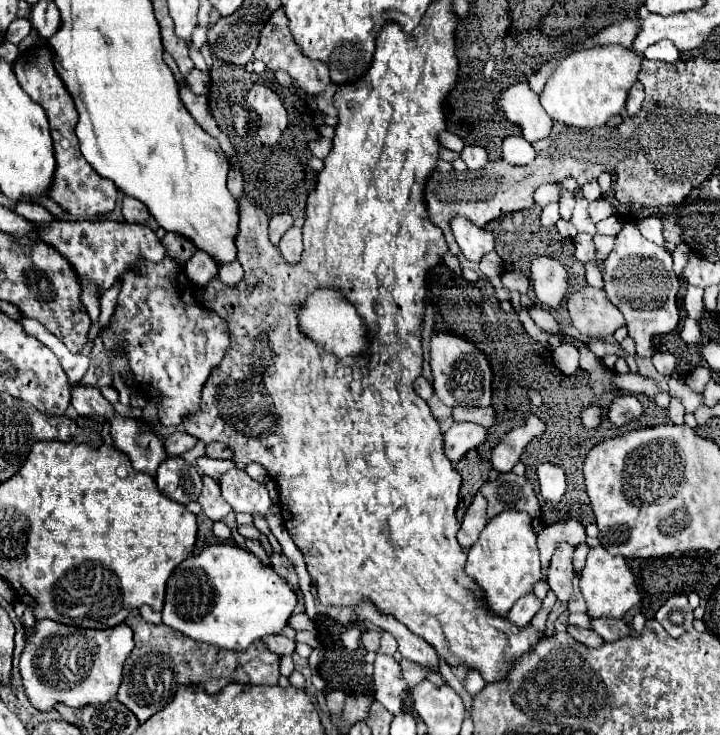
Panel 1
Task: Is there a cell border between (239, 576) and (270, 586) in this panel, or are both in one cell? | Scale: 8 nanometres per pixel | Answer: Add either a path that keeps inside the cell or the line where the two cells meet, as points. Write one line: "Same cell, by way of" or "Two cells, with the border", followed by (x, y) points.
Same cell, by way of (255, 582)

